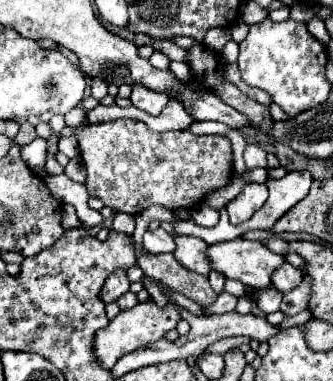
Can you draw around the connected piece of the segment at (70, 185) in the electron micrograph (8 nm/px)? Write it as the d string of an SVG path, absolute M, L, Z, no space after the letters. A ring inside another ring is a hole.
M65 174L47 176L45 178L45 184L47 184L47 188L51 190L51 194L61 204L71 204L75 208L75 212L81 218L81 222L85 222L85 224L103 224L105 222L97 210L91 210L87 206L89 192L87 192L87 188L83 184L75 184Z

